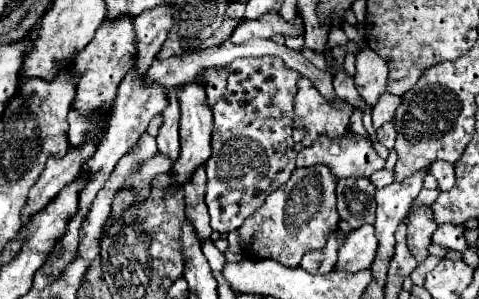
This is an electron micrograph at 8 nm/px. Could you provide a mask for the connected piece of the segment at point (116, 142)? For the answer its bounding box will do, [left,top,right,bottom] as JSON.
[46,68,168,272]

